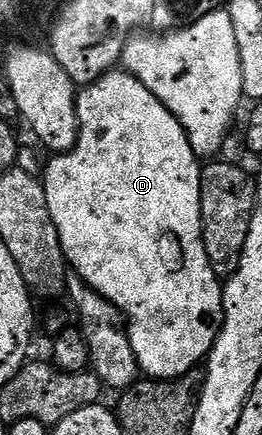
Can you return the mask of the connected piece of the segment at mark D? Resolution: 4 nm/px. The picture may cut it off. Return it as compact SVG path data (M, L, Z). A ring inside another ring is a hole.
M116 68L103 74L96 82L83 87L76 95L76 115L80 121L80 136L73 150L64 154L56 154L48 162L48 167L42 173L46 204L50 208L50 216L58 228L60 243L68 265L74 271L75 277L81 278L91 290L97 290L106 300L110 300L120 309L126 319L130 344L134 348L134 356L138 360L141 371L149 379L180 378L183 374L197 369L203 363L216 343L220 334L220 324L224 320L224 287L217 278L204 247L202 232L202 204L200 203L200 172L201 159L196 157L194 148L190 148L190 140L178 124L178 120L169 110L146 88L134 75Z

